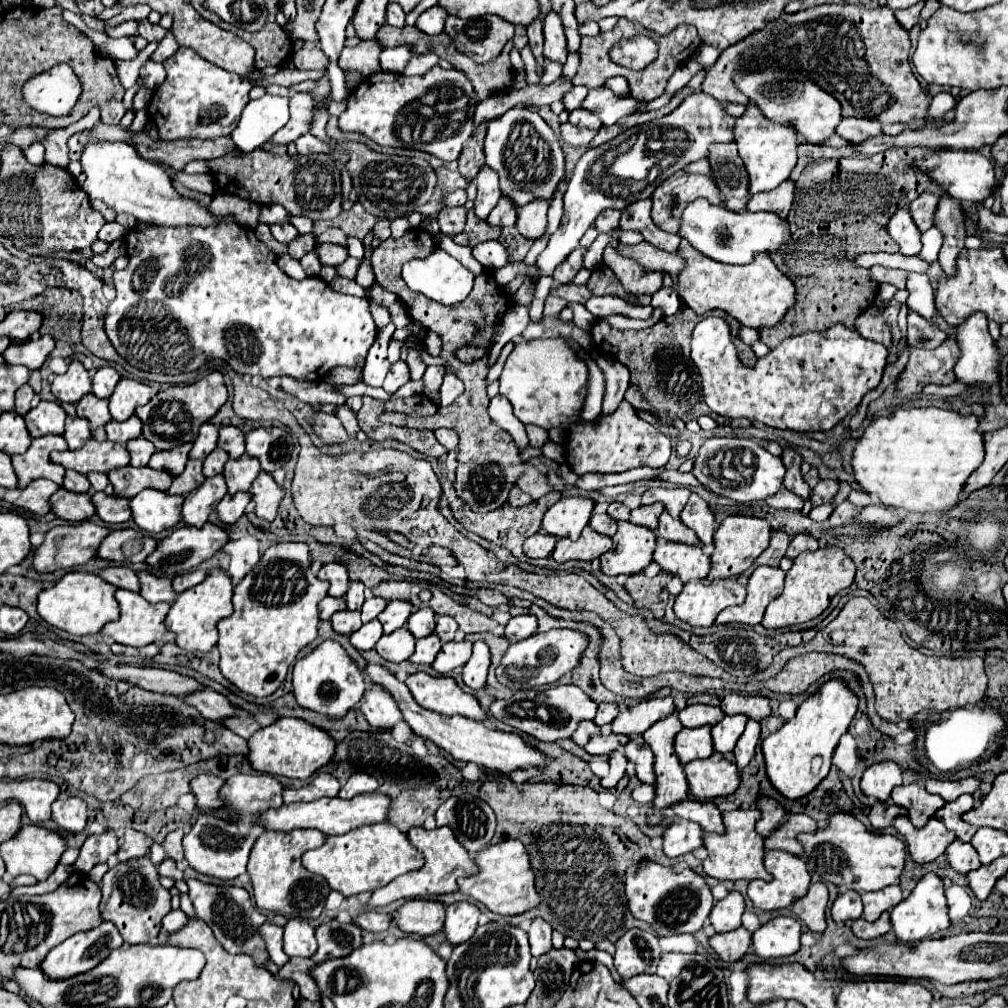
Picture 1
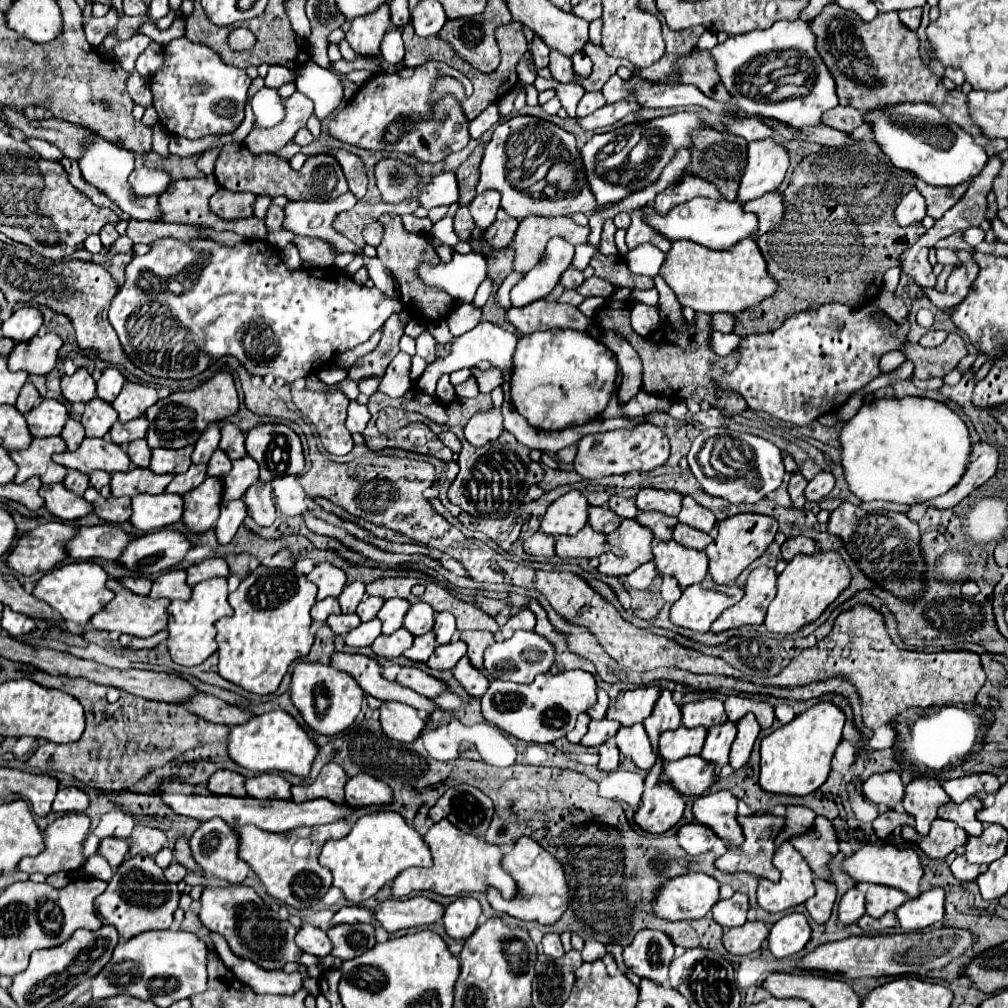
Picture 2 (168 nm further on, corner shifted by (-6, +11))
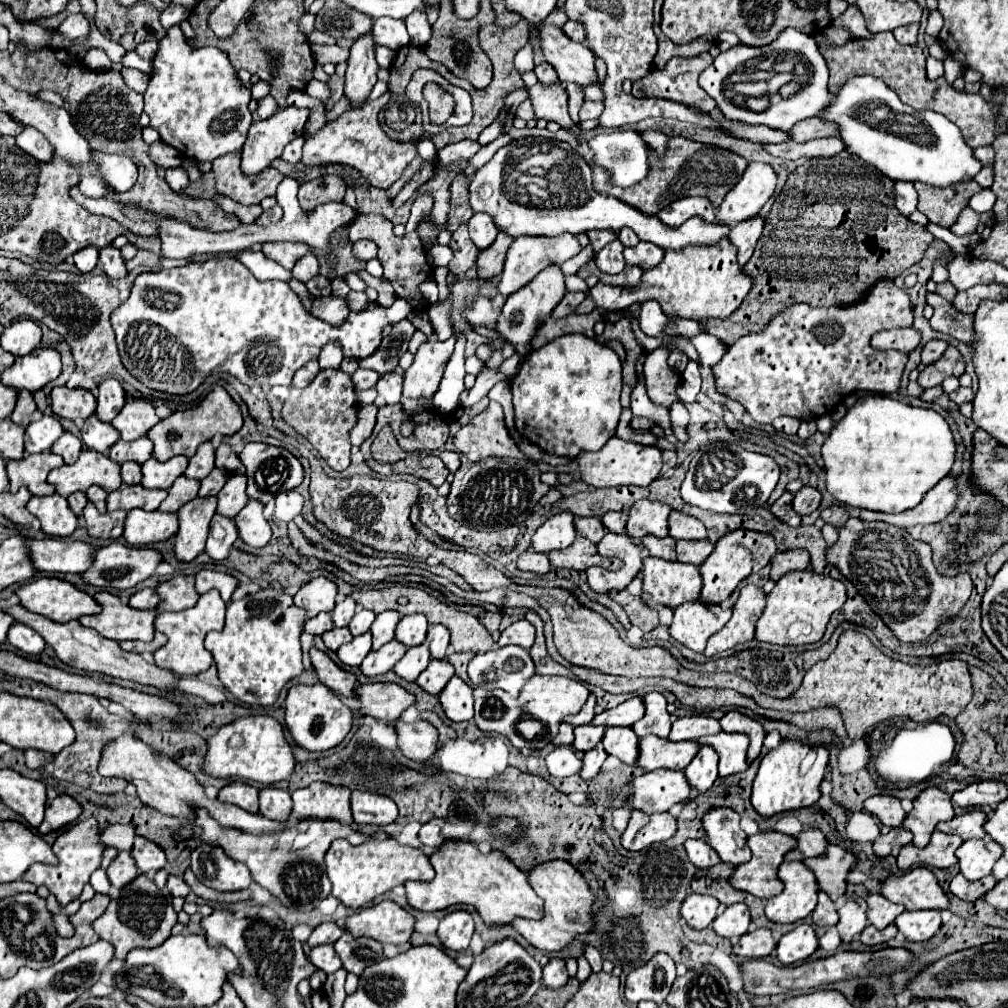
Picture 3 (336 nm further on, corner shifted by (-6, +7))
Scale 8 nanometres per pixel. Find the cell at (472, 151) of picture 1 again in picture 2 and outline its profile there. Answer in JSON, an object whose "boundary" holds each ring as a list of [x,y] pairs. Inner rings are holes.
{"boundary":[[[477,145],[471,157],[455,171],[459,183],[459,205],[469,205],[475,199],[475,187],[479,179],[479,163],[483,159],[485,145]]]}

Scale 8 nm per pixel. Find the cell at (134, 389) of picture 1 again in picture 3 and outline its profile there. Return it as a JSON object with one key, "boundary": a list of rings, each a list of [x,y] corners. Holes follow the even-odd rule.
{"boundary":[[[127,397],[123,409],[111,423],[121,433],[121,439],[133,441],[133,439],[139,439],[141,435],[145,435],[157,421],[159,421],[159,417],[157,417],[155,405],[151,401]]]}

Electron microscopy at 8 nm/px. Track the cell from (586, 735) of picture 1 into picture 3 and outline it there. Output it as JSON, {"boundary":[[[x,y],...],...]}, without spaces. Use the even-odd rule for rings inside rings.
{"boundary":[[[561,723],[561,727],[559,727],[559,733],[557,733],[557,737],[553,739],[553,743],[555,745],[571,745],[571,741],[575,739],[575,735],[573,735],[573,725],[569,725],[569,723]]]}

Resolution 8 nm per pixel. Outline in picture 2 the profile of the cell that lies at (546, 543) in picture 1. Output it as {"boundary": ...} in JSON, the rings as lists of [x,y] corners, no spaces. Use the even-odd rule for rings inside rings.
{"boundary":[[[537,531],[535,535],[531,535],[529,539],[523,541],[523,549],[525,549],[527,555],[553,557],[553,555],[555,555],[555,551],[553,551],[553,543],[555,543],[553,537],[547,537],[547,535],[543,535],[541,531]]]}

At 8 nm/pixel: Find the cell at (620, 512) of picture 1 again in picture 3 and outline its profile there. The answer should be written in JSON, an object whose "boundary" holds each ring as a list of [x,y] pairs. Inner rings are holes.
{"boundary":[[[607,511],[603,515],[603,525],[613,533],[623,533],[625,523],[627,523],[627,513],[625,511]]]}

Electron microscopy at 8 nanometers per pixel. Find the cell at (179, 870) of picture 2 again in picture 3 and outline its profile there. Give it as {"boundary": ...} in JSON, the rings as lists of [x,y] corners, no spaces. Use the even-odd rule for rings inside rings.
{"boundary":[[[169,875],[167,889],[173,897],[187,897],[189,893],[189,885],[183,881],[183,877],[177,877],[177,875]]]}

